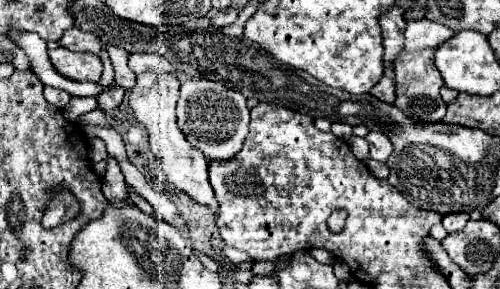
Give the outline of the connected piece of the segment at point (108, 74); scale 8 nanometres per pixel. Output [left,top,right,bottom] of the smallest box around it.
[98,48,114,86]

